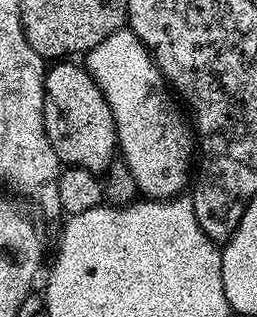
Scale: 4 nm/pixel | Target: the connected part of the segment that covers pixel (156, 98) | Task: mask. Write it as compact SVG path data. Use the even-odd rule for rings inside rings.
M121 29L87 52L86 66L114 113L118 151L122 162L134 173L137 192L161 201L179 196L190 183L194 131L172 104L170 88L152 54L132 30Z

